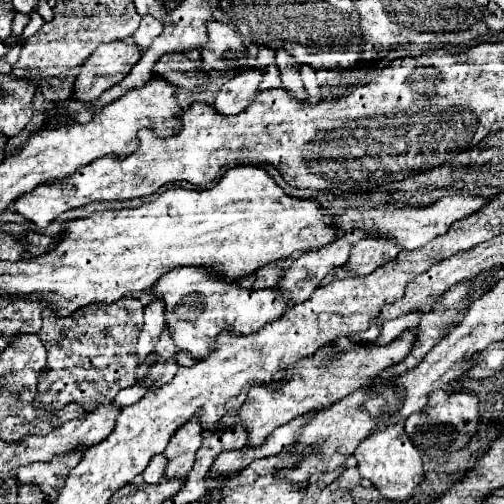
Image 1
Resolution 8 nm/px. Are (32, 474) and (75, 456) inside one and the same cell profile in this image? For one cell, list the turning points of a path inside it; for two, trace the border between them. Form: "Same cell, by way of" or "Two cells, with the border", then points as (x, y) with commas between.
Same cell, by way of (53, 467)

